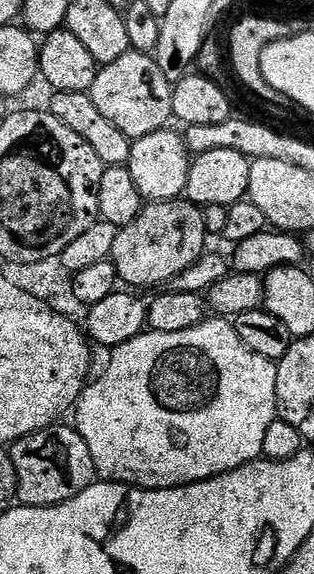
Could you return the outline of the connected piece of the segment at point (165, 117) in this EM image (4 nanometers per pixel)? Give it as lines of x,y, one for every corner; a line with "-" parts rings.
131,51
120,55
116,63
101,66
89,94
98,110
131,139
152,135
167,128
174,115
174,86
164,75
164,71
160,71
157,60
149,53

